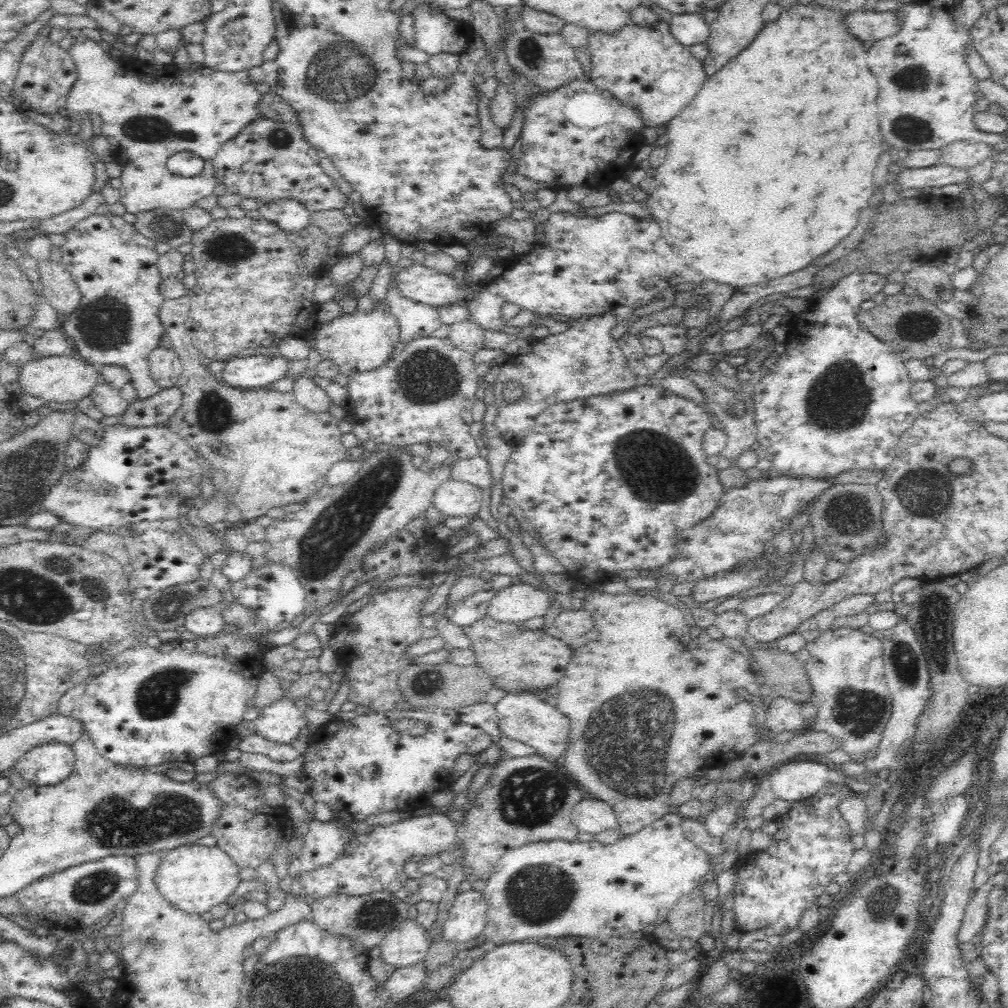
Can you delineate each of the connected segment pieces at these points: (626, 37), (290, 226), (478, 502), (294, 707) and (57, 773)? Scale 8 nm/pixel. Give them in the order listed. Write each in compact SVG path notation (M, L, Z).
M661 20L645 27L628 25L615 33L591 33L584 49L590 54L591 82L602 91L610 92L616 101L636 107L642 113L646 127L661 126L662 130L663 125L666 126L670 120L679 116L682 108L696 97L708 77L701 61L691 53L689 47L674 38L668 24Z
M274 198L258 206L260 215L288 233L296 233L311 224L311 212L295 198Z
M448 479L434 490L431 506L445 517L476 518L482 508L482 491L470 483Z
M285 696L262 708L254 722L260 736L278 744L290 744L304 733L307 720L300 705Z
M46 742L38 744L28 749L12 766L13 771L18 772L20 776L32 785L46 786L46 784L56 784L66 780L72 769L75 767L75 752L70 744L63 742Z

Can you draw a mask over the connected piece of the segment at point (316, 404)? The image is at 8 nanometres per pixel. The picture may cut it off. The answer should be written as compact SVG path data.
M298 376L294 380L293 393L296 402L310 412L329 412L334 405L334 394L318 387L308 376Z

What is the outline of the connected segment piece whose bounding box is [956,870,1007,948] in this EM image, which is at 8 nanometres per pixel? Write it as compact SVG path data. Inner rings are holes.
M1004 870L991 873L986 882L975 891L974 896L969 904L964 909L964 916L962 917L962 924L958 928L956 934L956 943L961 948L966 948L970 945L971 939L980 931L986 914L987 896L991 891L992 886L1005 883L1007 879L1007 872Z

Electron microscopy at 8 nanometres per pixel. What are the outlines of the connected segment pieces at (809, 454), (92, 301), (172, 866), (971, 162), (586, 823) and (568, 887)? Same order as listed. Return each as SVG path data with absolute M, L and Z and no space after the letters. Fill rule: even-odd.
M869 272L850 273L848 276L838 280L826 293L826 296L823 296L816 304L810 304L808 311L797 314L787 324L787 340L789 341L787 350L778 357L776 366L772 366L766 376L749 388L749 393L754 403L754 425L756 425L757 430L757 444L759 444L762 454L772 462L773 469L780 474L796 478L827 479L852 469L884 471L896 456L896 448L898 448L902 435L920 416L918 402L910 397L913 381L907 374L905 361L897 353L895 354L887 344L874 337L870 331L862 329L858 324L858 319L854 317L860 312L860 302L871 299L886 284L886 276Z
M110 212L106 216L94 214L82 220L65 235L66 243L56 249L57 259L72 274L80 289L81 299L79 307L69 317L61 319L61 329L71 341L75 354L86 363L98 368L106 364L126 367L138 398L150 398L161 388L149 375L148 356L165 333L158 317L158 308L165 298L158 294L162 278L155 264L158 258L155 242L137 232L133 224L128 224Z
M192 843L164 852L162 864L154 874L154 884L166 900L189 914L196 912L202 915L210 911L216 904L224 902L241 881L238 875L241 868L217 846L208 848Z
M964 142L960 144L947 144L939 149L940 163L960 169L973 168L981 161L990 158L992 148L980 142Z
M582 799L575 804L571 817L579 831L594 835L616 825L614 809L598 799Z
M673 810L668 811L667 814L661 816L658 820L647 824L634 834L620 837L615 844L602 845L598 842L562 842L560 839L544 840L536 843L526 844L519 848L512 848L500 857L496 863L490 878L486 880L486 886L481 890L483 897L488 903L487 921L485 929L483 930L484 942L482 947L486 950L494 948L509 942L530 941L533 938L552 938L552 936L585 936L585 938L603 938L610 936L627 937L631 936L633 932L642 930L646 924L653 924L658 928L660 924L667 920L670 909L679 898L688 894L698 886L700 879L706 877L708 872L711 872L710 855L697 848L690 840L683 834L681 817Z

